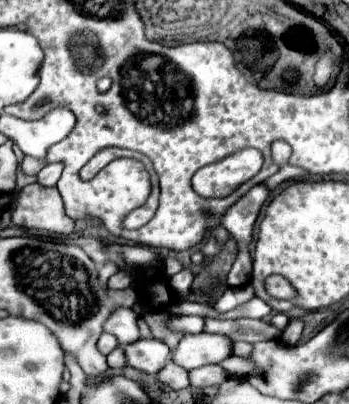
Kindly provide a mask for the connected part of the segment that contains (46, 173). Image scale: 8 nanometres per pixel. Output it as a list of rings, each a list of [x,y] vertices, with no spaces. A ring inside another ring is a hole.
[[[48,164],[38,172],[38,184],[56,186],[60,174],[62,174],[62,164]]]

